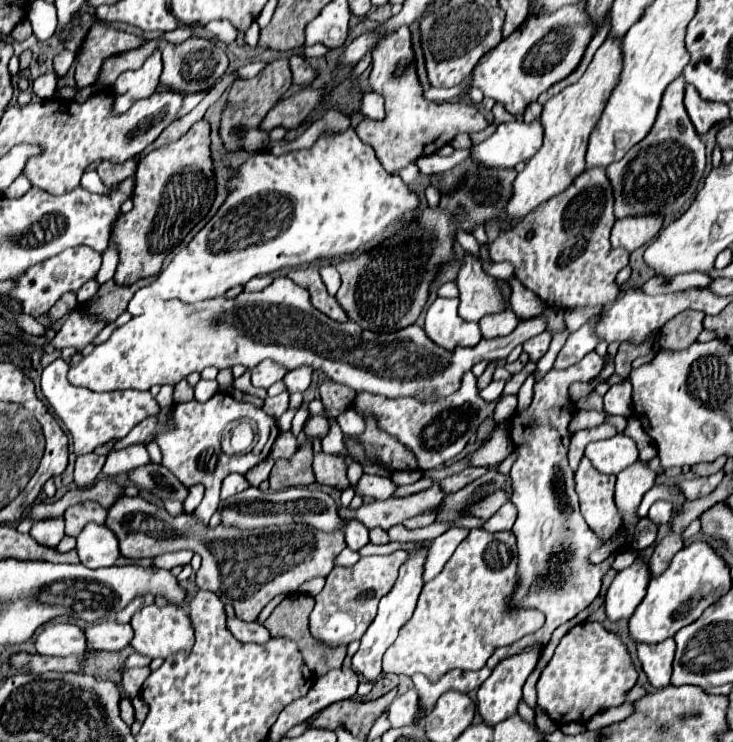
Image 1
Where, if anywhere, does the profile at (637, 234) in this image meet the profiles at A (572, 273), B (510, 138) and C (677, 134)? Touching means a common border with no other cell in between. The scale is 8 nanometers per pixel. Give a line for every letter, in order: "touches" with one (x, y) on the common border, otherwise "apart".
A: touches (610, 242)
B: apart
C: touches (639, 216)

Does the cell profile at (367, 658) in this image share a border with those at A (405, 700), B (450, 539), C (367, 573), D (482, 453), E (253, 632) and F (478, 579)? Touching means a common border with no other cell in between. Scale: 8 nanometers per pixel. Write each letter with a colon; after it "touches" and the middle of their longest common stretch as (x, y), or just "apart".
A: apart
B: touches (423, 564)
C: touches (392, 584)
D: apart
E: apart
F: touches (399, 629)

